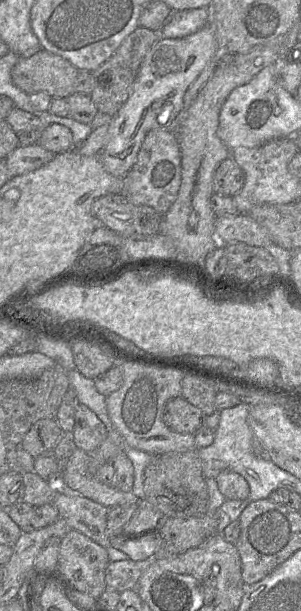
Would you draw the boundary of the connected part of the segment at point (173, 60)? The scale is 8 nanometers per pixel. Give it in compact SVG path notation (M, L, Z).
M210 21L196 33L183 38L160 38L144 57L132 85L130 95L109 124L107 143L101 151L101 161L105 170L124 178L135 164L138 152L146 134L154 129L174 128L174 121L183 108L186 91L208 65L216 49L214 24Z

